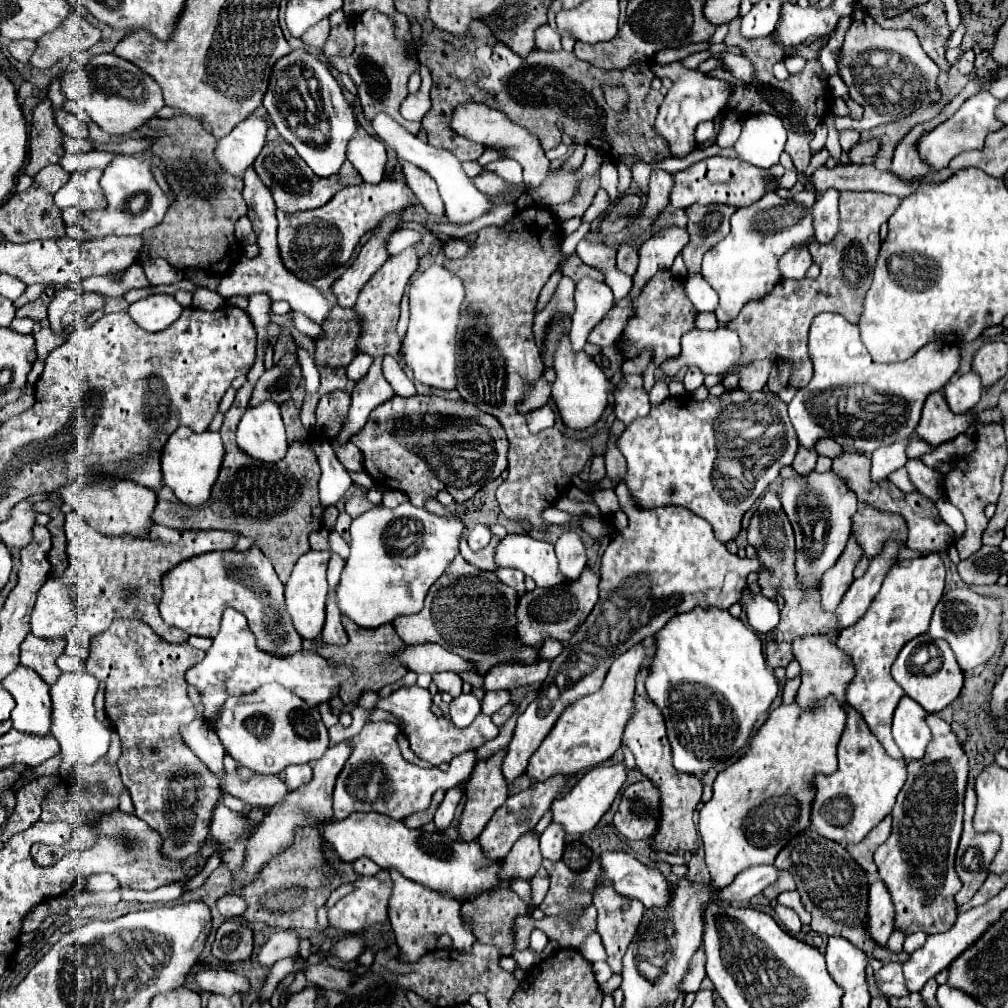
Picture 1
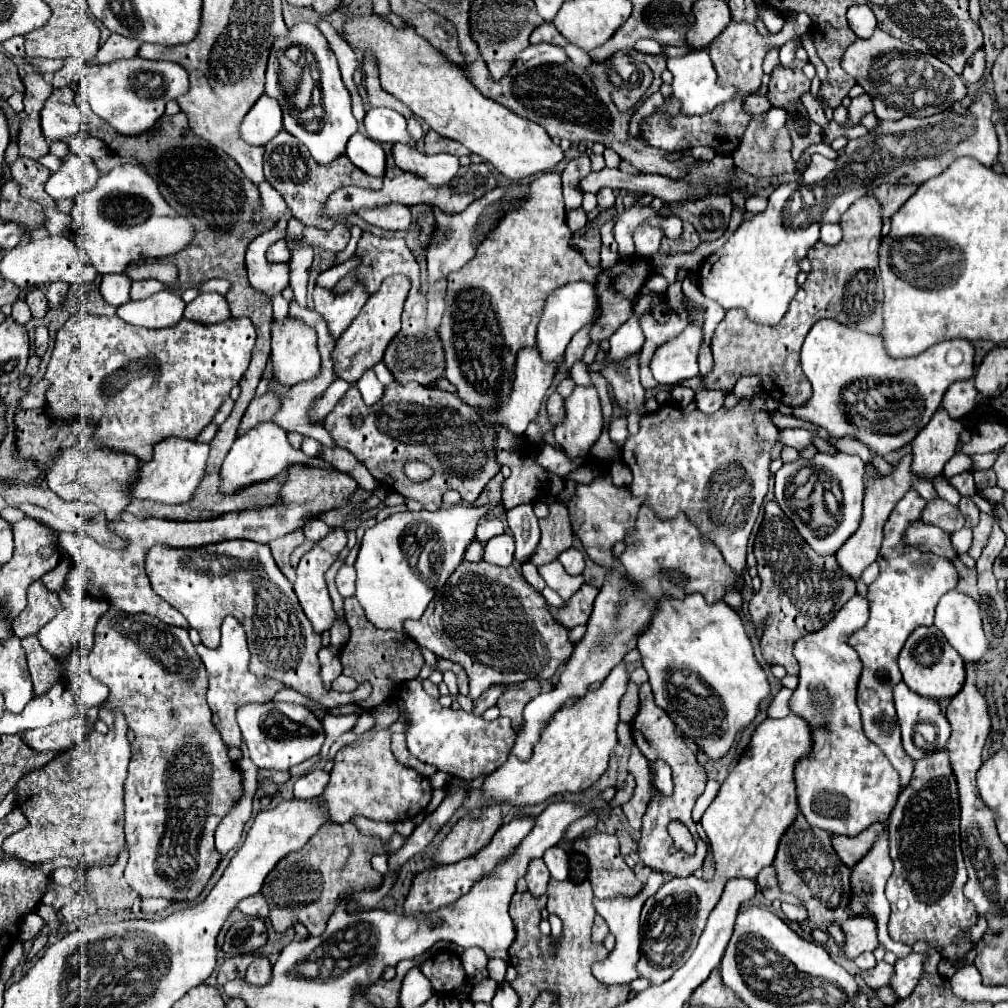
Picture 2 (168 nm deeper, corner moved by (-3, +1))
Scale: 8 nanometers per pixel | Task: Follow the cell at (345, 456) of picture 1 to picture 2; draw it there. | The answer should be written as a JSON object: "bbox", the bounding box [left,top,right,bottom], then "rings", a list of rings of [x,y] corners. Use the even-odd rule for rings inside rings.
{"bbox":[273,301,335,445],"rings":[[[291,301],[289,305],[289,317],[293,319],[301,319],[303,323],[311,325],[315,331],[317,331],[317,349],[319,349],[319,355],[321,355],[321,367],[319,367],[319,373],[315,377],[311,377],[311,381],[301,381],[299,385],[293,385],[291,389],[285,389],[281,393],[281,409],[277,411],[277,415],[273,417],[277,425],[281,425],[285,431],[297,431],[297,433],[303,433],[305,437],[313,437],[317,441],[321,441],[323,445],[335,445],[335,441],[331,441],[331,433],[327,433],[327,429],[323,427],[323,423],[319,425],[311,425],[311,421],[307,421],[307,413],[311,413],[311,409],[315,407],[315,401],[323,395],[323,391],[335,381],[335,367],[333,367],[333,349],[335,349],[335,337],[331,337],[331,331],[327,329],[327,323],[323,321],[323,317],[319,317],[319,313],[315,313],[315,309],[299,309],[299,305],[295,301]]]}

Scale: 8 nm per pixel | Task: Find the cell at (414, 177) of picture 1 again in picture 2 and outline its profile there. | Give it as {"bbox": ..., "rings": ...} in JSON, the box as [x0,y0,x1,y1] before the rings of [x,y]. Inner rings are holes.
{"bbox":[393,145,459,187],"rings":[[[393,145],[393,157],[399,169],[427,179],[427,183],[441,187],[447,185],[459,171],[459,159],[455,155],[421,155],[421,151],[407,145]]]}

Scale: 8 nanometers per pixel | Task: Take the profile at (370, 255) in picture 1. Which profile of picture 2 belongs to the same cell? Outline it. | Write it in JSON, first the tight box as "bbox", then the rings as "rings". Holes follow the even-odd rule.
{"bbox":[313,281,367,337],"rings":[[[357,281],[347,293],[341,295],[335,295],[335,289],[327,289],[321,285],[315,285],[313,289],[315,311],[325,317],[333,337],[339,337],[349,327],[367,299],[367,287],[361,281]]]}

